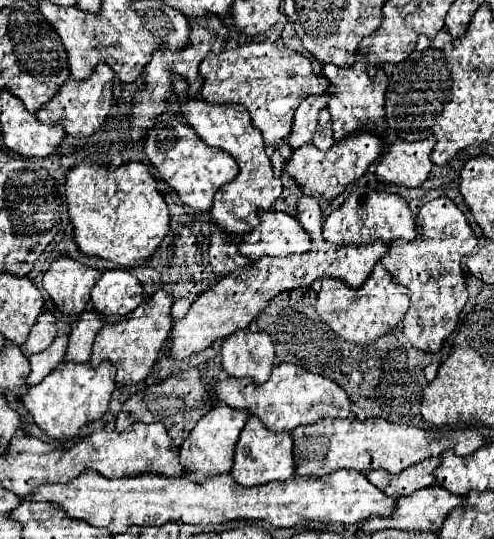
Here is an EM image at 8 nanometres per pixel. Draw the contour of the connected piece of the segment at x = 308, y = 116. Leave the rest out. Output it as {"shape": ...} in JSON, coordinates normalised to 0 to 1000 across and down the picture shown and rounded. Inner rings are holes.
{"shape":[[[650,174],[650,178],[621,178],[601,208],[597,208],[597,226],[589,237],[589,249],[581,252],[581,267],[589,275],[605,275],[613,267],[626,267],[638,245],[638,230],[642,230],[642,208],[650,200],[658,200],[666,189],[666,174]]]}

